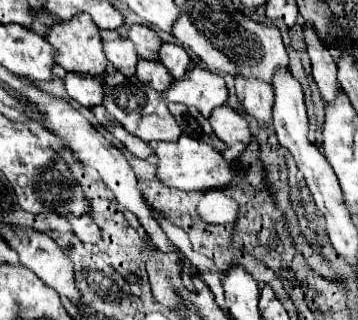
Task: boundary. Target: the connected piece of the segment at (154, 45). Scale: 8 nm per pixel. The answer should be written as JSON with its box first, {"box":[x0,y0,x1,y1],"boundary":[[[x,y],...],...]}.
{"box":[128,25,162,61],"boundary":[[[132,25],[130,31],[128,31],[128,39],[136,45],[136,51],[142,59],[148,59],[148,61],[158,59],[158,51],[160,51],[162,41],[150,27]]]}

